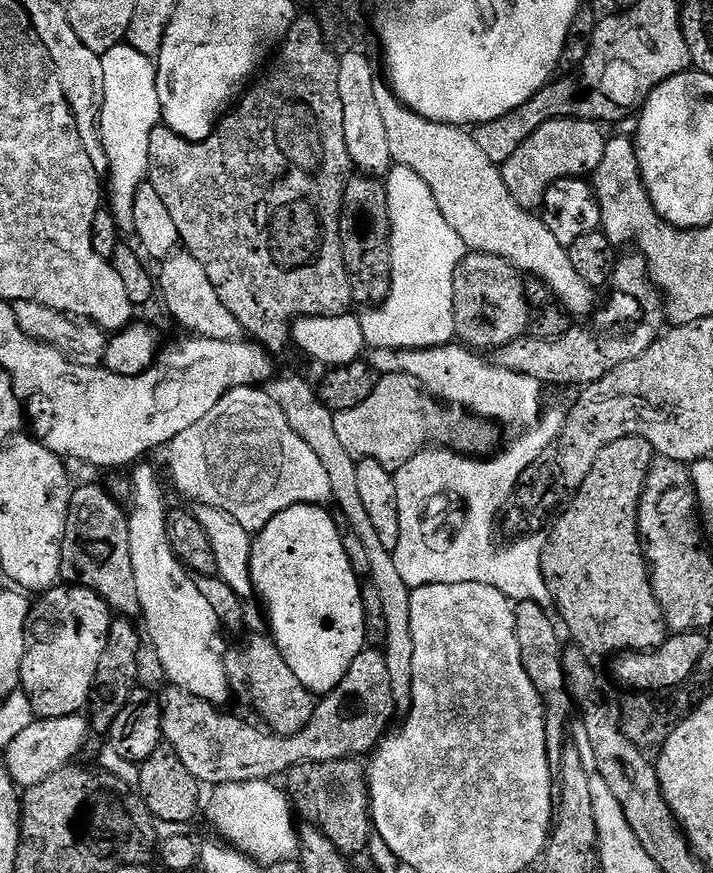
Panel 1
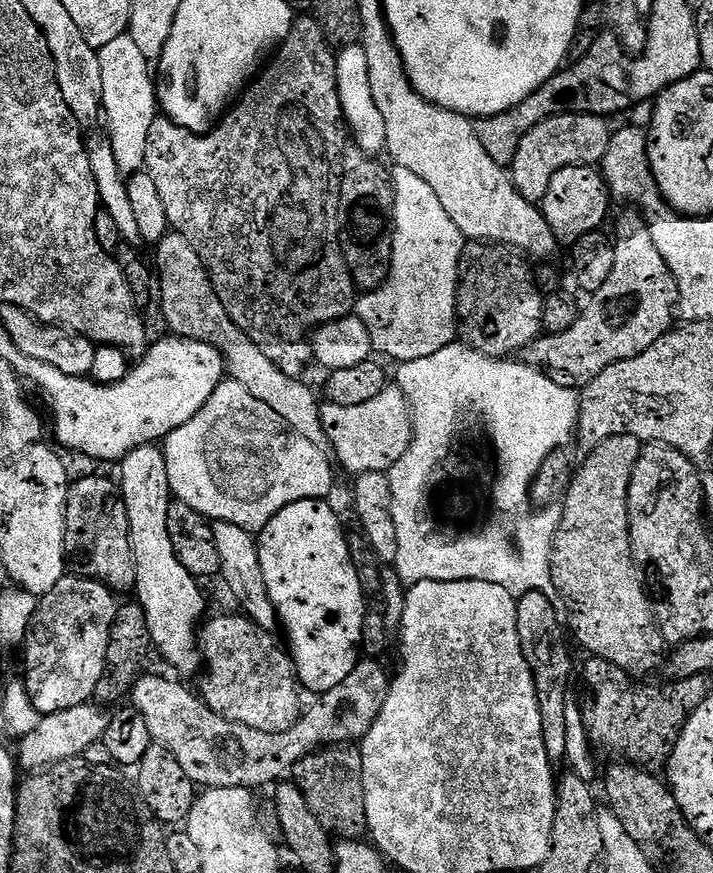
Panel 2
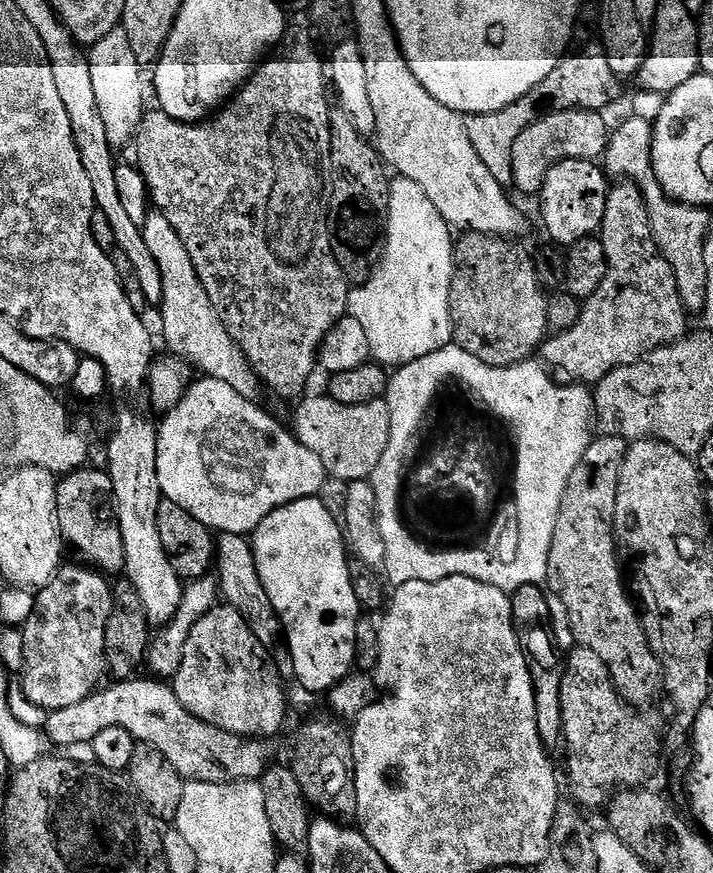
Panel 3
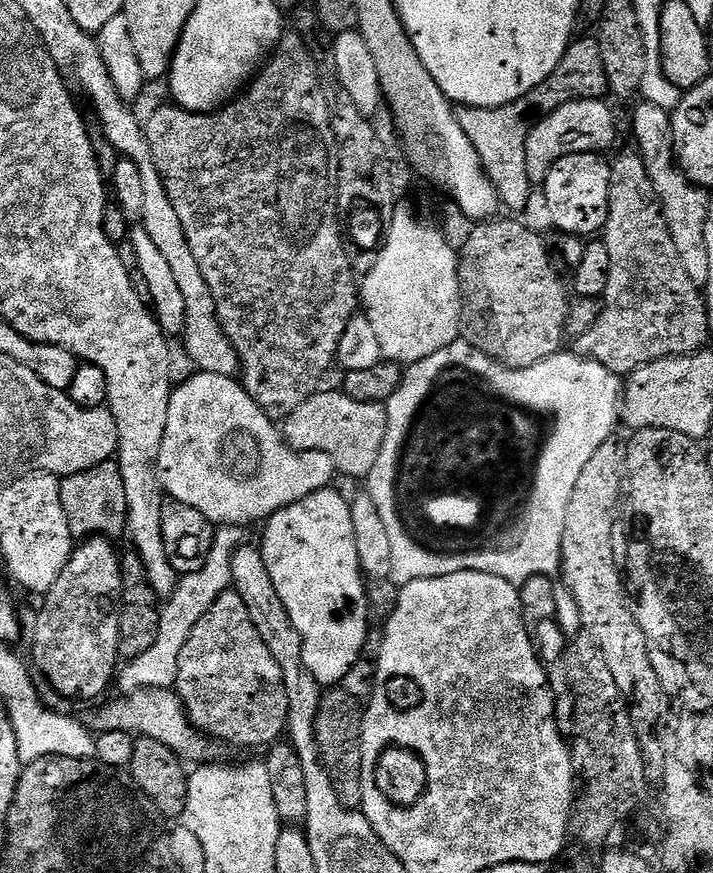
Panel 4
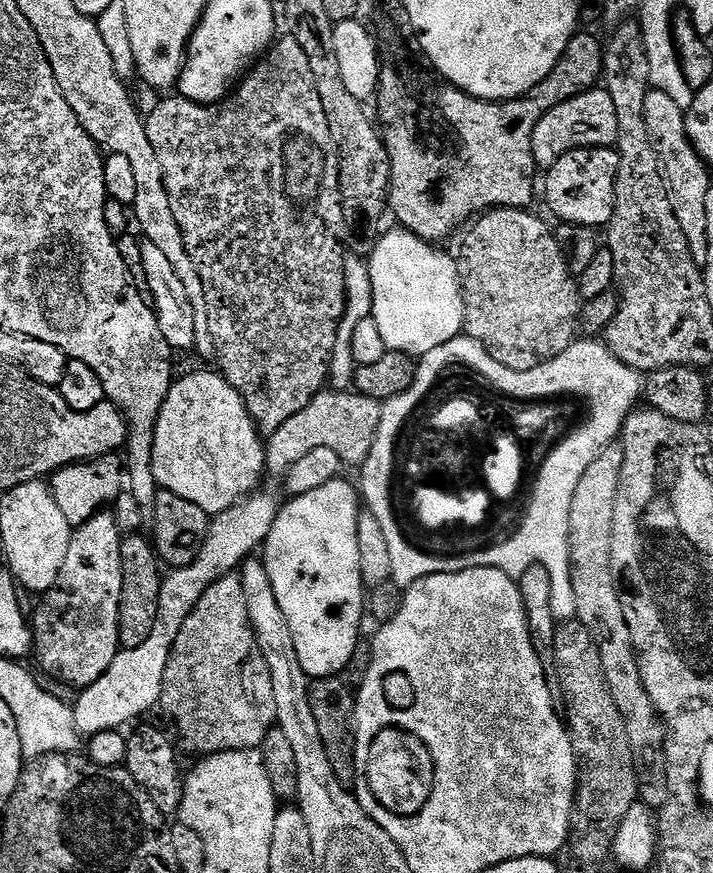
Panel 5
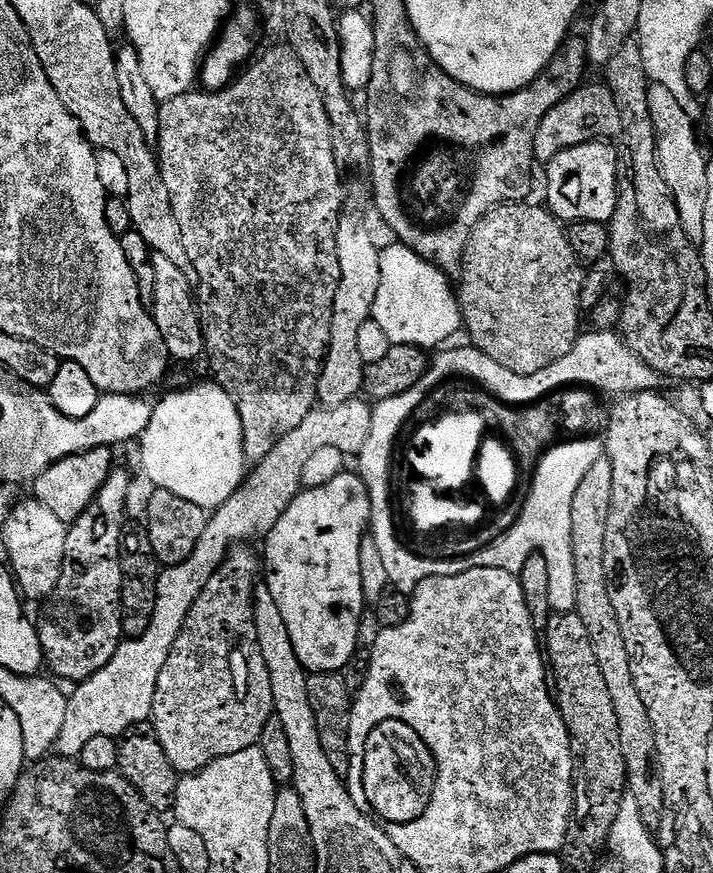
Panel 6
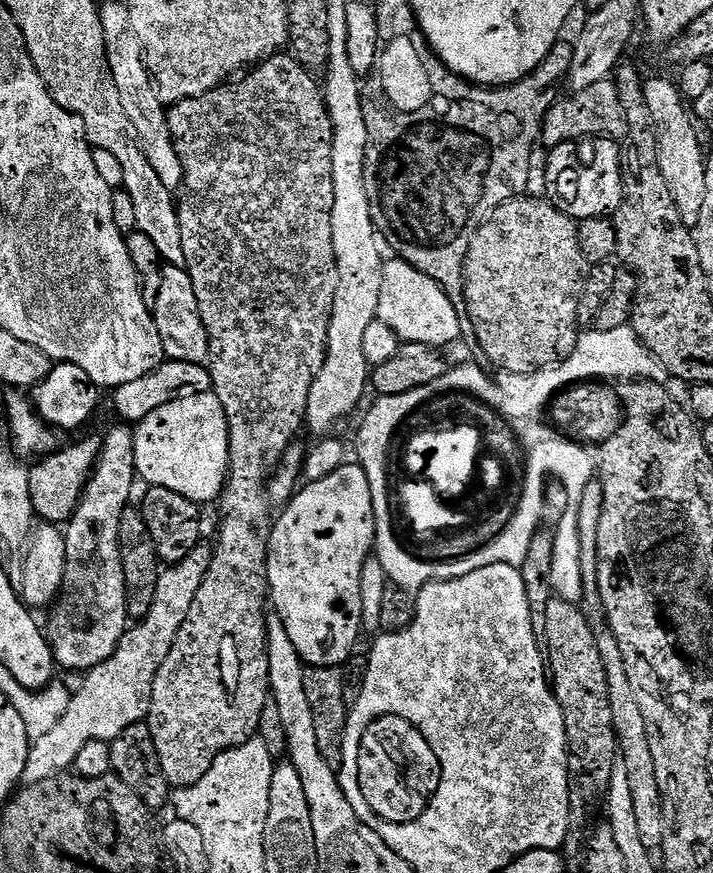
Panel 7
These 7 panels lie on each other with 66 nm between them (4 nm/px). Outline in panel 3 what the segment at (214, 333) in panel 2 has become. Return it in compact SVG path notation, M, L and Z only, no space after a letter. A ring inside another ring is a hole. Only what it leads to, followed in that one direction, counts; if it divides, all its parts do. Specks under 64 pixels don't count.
M167 215L152 216L147 223L143 223L142 231L153 259L159 262L162 270L164 336L168 339L169 346L173 348L169 349L189 361L197 360L201 368L206 371L203 373L211 379L234 386L234 390L238 390L244 396L255 397L256 387L261 387L262 380L247 353L232 335L232 330L228 327L218 304L216 309L216 304L208 293L209 285L196 269L196 264L186 250L180 233L176 231L175 224Z

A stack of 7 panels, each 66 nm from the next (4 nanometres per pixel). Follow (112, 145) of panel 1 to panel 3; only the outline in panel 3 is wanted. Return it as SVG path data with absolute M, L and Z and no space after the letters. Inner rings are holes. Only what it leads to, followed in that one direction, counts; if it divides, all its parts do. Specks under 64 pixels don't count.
M122 26L111 31L91 47L89 60L94 72L97 104L102 118L104 118L104 124L106 124L108 138L116 146L120 146L120 144L131 145L134 137L139 133L140 125L144 122L146 109L149 107L147 104L148 96L150 100L150 80L149 77L148 80L144 77L145 65L138 62L138 58L134 54L134 46L130 46L130 38Z

